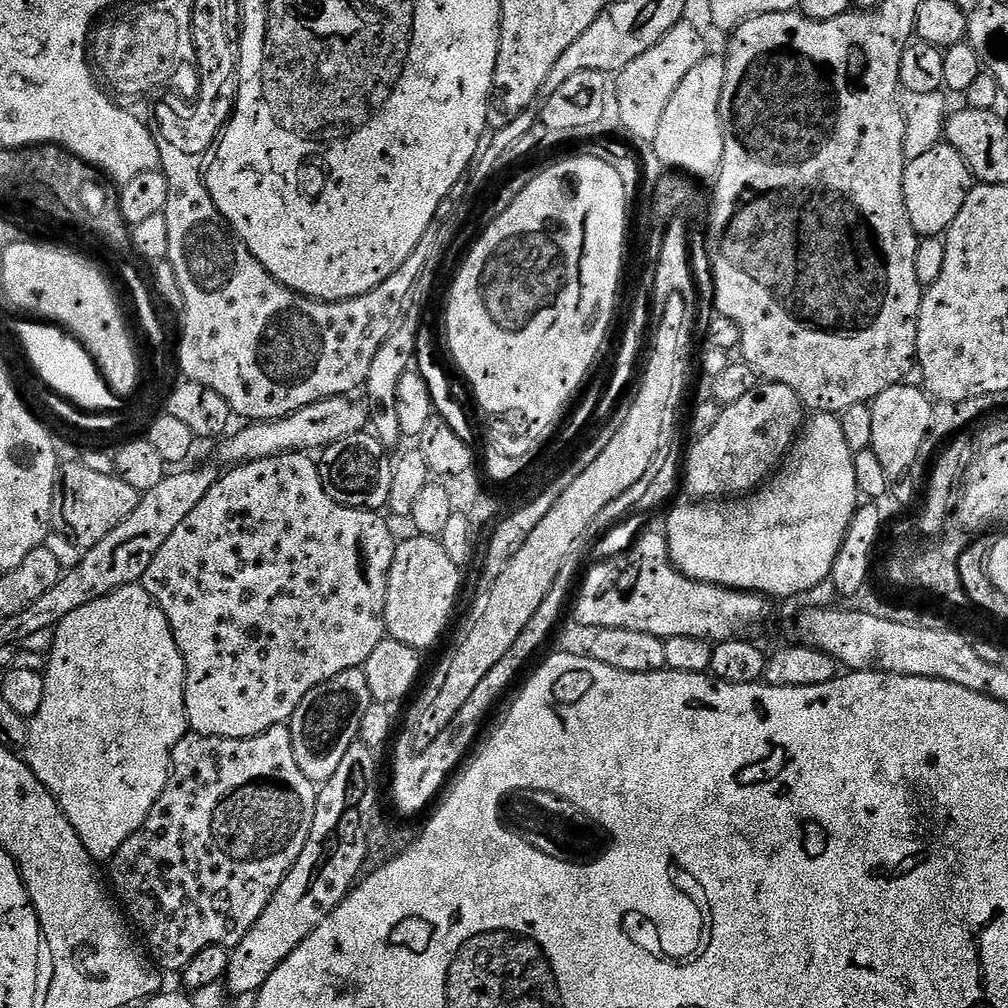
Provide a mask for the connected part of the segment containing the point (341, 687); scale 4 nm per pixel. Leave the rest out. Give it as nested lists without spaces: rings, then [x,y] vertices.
[[[363,667],[334,674],[334,678],[314,686],[314,690],[310,690],[302,702],[298,702],[290,721],[294,758],[302,774],[306,774],[313,784],[323,785],[334,774],[334,770],[338,770],[338,762],[342,762],[346,750],[350,750],[357,739],[360,716],[371,703],[373,698],[370,686],[366,686]]]

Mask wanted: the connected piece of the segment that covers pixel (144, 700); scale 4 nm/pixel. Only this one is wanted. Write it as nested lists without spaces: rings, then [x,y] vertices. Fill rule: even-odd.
[[[143,583],[127,584],[115,588],[110,594],[99,596],[96,600],[88,600],[86,606],[78,606],[66,618],[60,621],[54,629],[56,637],[52,640],[52,653],[48,656],[48,669],[43,669],[44,697],[42,706],[31,717],[28,725],[28,741],[22,749],[22,759],[29,770],[50,790],[50,794],[64,811],[64,817],[74,826],[77,838],[86,846],[93,860],[97,862],[111,861],[112,856],[146,822],[154,802],[162,794],[168,781],[168,773],[172,767],[172,751],[180,740],[184,739],[189,731],[188,715],[184,705],[184,655],[178,650],[174,642],[174,634],[166,614],[150,598]]]

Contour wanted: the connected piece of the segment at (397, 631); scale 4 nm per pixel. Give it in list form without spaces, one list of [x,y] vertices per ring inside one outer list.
[[[412,534],[409,540],[400,540],[388,571],[388,589],[384,607],[384,626],[391,639],[417,650],[425,650],[444,632],[452,611],[456,608],[456,595],[460,592],[461,569],[450,560],[439,539]]]

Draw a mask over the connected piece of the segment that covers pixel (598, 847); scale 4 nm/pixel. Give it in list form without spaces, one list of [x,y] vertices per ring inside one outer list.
[[[517,788],[515,792],[508,793],[501,803],[500,816],[503,823],[522,842],[559,860],[591,862],[606,847],[602,829],[596,821],[578,810],[578,806],[544,792],[541,788]]]

